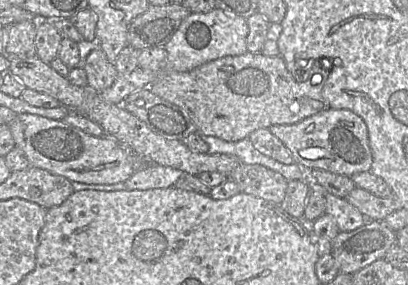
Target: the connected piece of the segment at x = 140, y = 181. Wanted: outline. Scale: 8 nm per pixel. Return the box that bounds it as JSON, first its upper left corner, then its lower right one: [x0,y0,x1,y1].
[125,163,183,190]

